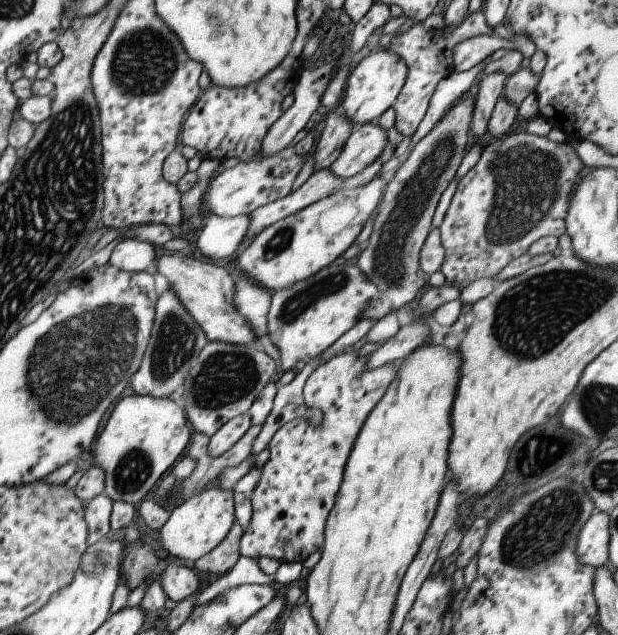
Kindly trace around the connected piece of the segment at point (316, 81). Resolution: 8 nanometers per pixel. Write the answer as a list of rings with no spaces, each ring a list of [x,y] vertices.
[[[328,62],[318,66],[318,68],[312,68],[312,70],[304,70],[300,74],[300,78],[297,80],[293,88],[294,101],[292,105],[284,111],[272,126],[268,129],[266,136],[262,139],[261,152],[259,156],[267,157],[280,152],[283,148],[286,148],[294,136],[300,132],[310,121],[308,118],[312,116],[314,111],[322,111],[320,108],[320,96],[326,90],[327,84],[331,81],[331,76],[335,70],[335,62]]]

